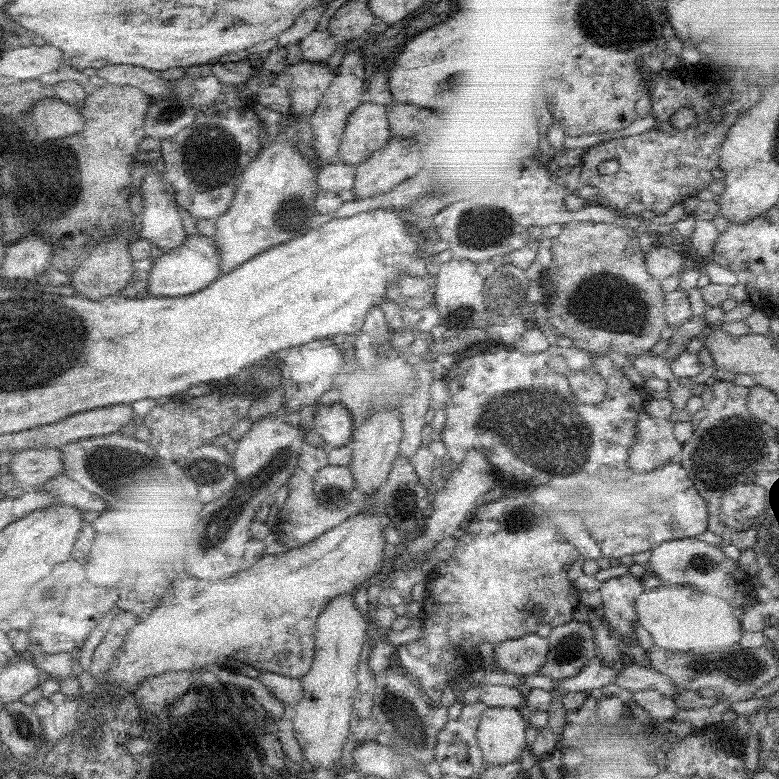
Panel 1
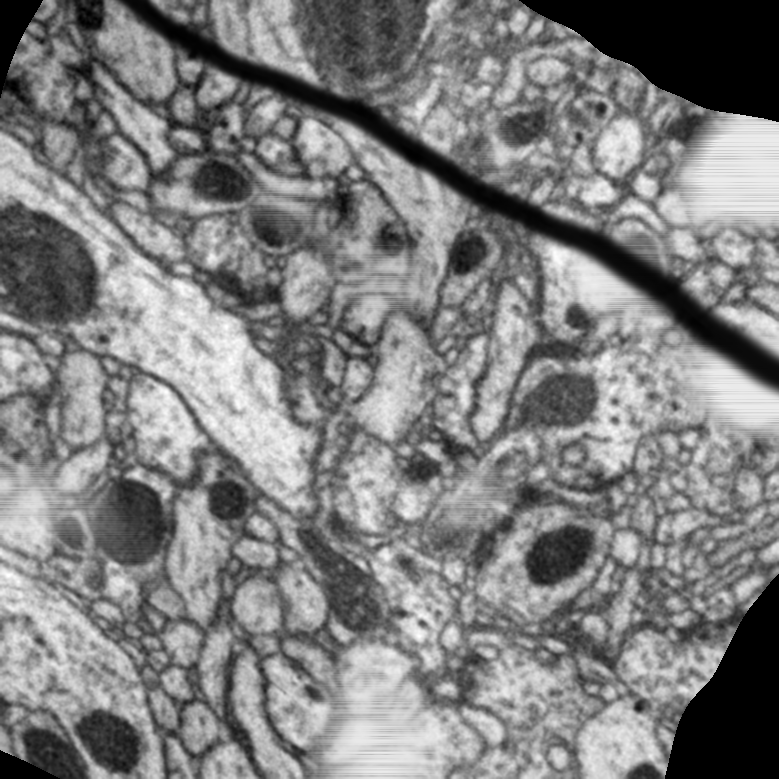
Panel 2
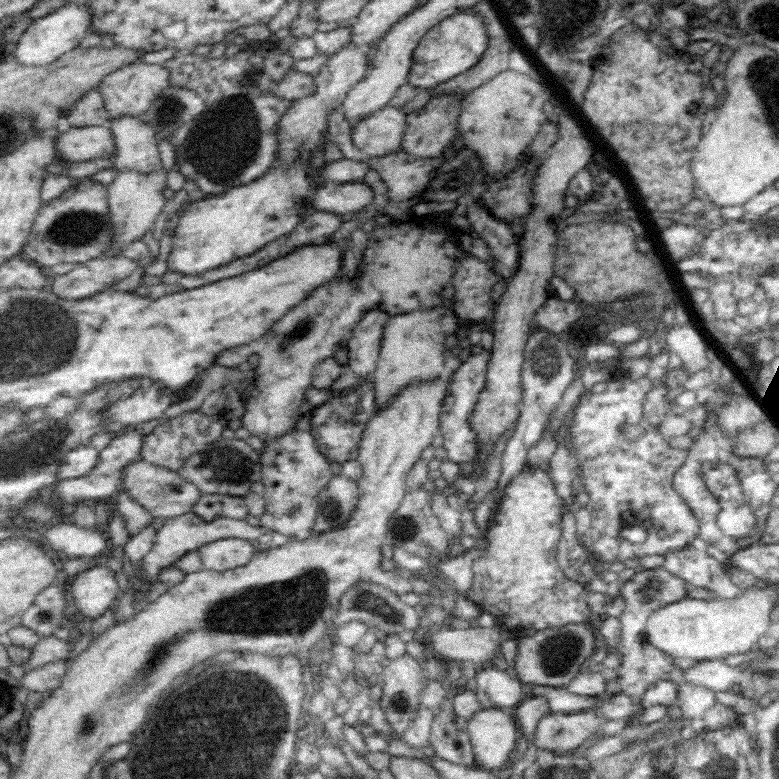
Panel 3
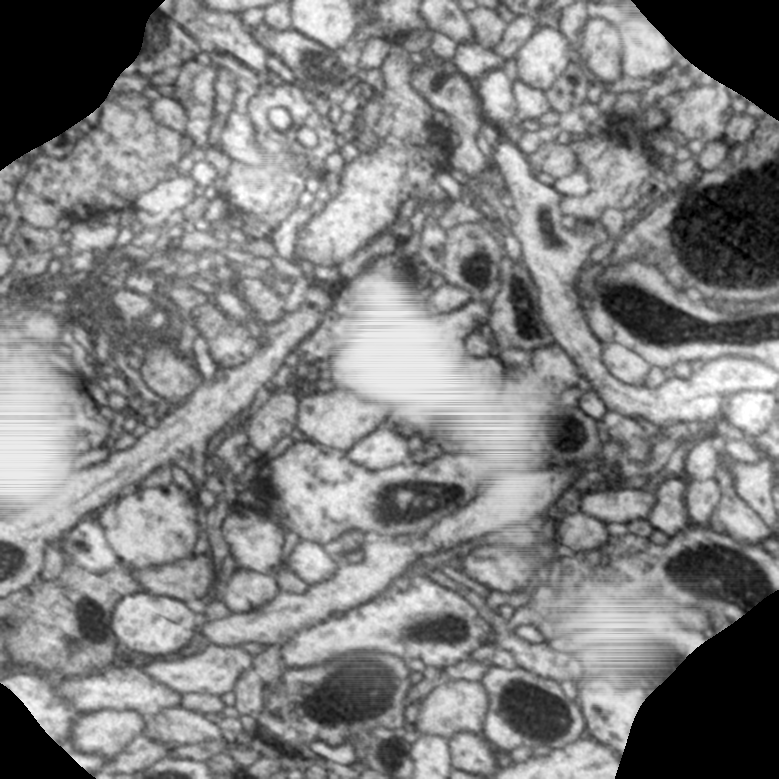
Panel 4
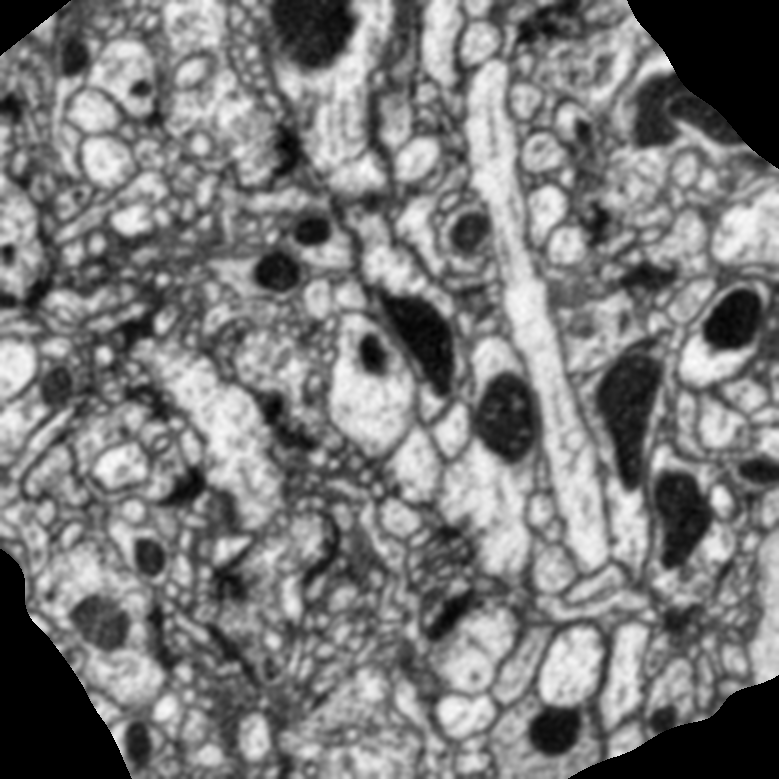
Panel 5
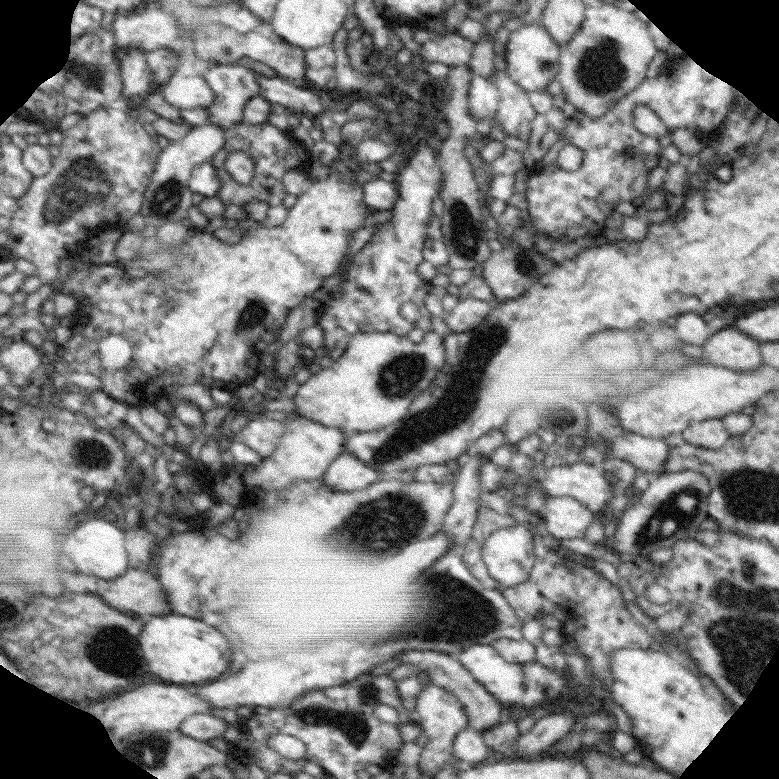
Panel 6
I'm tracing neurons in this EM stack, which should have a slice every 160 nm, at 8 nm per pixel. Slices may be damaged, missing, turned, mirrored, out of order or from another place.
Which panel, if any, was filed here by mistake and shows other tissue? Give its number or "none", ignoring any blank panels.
none

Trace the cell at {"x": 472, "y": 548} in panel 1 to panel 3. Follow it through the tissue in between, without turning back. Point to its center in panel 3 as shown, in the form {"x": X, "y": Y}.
{"x": 518, "y": 581}

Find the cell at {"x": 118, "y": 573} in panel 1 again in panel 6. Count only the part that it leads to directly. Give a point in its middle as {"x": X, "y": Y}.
{"x": 732, "y": 347}

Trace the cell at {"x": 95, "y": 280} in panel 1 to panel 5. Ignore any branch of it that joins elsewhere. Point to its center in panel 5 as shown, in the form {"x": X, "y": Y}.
{"x": 718, "y": 427}

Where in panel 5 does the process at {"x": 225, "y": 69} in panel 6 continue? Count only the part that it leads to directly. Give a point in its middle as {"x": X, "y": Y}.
{"x": 51, "y": 472}

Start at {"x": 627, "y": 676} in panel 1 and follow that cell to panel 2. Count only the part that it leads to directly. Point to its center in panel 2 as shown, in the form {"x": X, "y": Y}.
{"x": 683, "y": 242}

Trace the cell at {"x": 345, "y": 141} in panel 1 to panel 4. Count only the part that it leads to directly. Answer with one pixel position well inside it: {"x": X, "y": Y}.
{"x": 247, "y": 589}

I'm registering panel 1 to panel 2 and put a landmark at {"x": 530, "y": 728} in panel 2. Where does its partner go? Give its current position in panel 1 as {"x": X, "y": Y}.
{"x": 662, "y": 138}

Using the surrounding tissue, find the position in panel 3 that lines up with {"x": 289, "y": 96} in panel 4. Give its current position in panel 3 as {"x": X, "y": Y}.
{"x": 660, "y": 549}

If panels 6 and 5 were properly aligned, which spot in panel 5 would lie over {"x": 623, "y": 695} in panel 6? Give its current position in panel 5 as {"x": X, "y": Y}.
{"x": 751, "y": 257}

